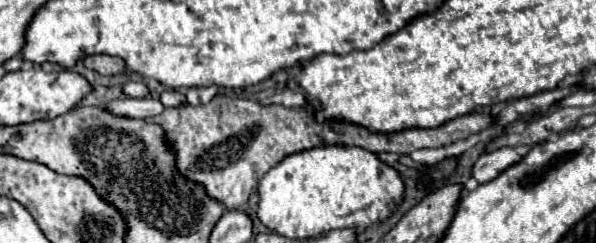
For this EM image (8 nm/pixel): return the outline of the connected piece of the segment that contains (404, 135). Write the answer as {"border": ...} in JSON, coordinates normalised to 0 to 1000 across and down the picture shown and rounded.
{"border":[[[364,391],[357,416],[351,416],[351,432],[304,432],[287,449],[280,440],[270,473],[250,481],[243,498],[273,523],[277,588],[294,630],[297,704],[304,712],[304,728],[341,761],[344,794],[354,819],[371,827],[381,860],[404,868],[414,868],[418,852],[431,844],[435,737],[465,671],[471,671],[482,638],[545,597],[596,597],[622,630],[649,621],[666,638],[686,638],[713,605],[757,597],[827,514],[827,490],[820,473],[800,457],[750,498],[747,514],[730,531],[680,531],[636,564],[619,531],[576,498],[529,506],[525,473],[512,465],[512,449],[478,449],[471,432],[441,440],[421,407],[391,407],[378,391]]]}

